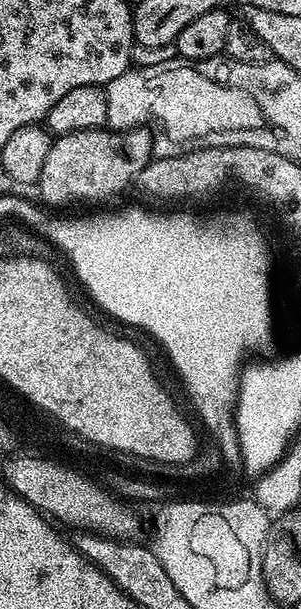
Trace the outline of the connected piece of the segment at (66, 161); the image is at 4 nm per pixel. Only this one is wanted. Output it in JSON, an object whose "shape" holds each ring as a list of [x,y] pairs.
{"shape":[[[140,125],[130,131],[117,131],[107,127],[81,129],[77,133],[58,136],[45,157],[41,177],[37,184],[38,198],[48,208],[67,209],[70,203],[83,203],[86,199],[107,199],[122,187],[134,184],[141,169],[150,167],[155,139],[151,127]]]}

